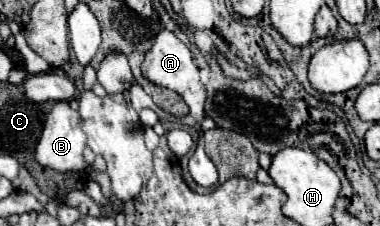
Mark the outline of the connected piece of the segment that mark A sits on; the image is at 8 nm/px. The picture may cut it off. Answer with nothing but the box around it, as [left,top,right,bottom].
[125,28,205,132]

